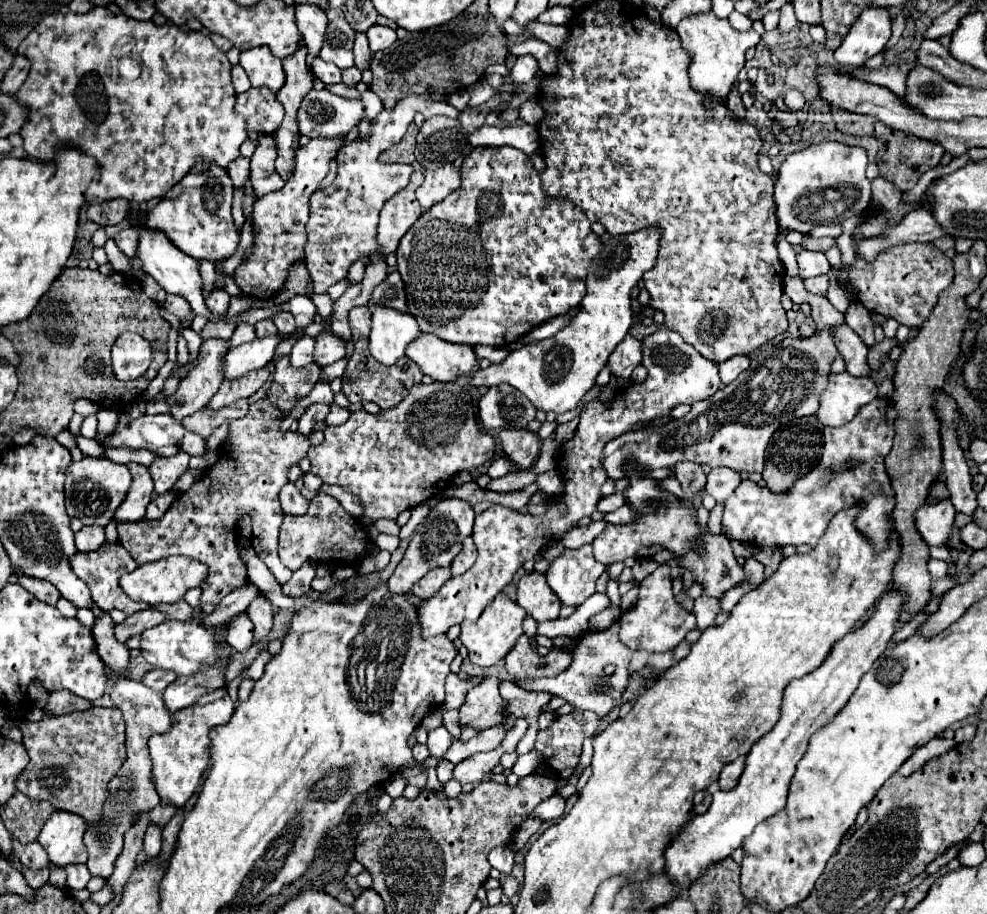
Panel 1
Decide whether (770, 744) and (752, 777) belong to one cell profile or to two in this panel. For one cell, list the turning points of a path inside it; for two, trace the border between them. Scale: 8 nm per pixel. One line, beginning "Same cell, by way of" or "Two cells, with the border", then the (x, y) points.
Same cell, by way of (757, 756)

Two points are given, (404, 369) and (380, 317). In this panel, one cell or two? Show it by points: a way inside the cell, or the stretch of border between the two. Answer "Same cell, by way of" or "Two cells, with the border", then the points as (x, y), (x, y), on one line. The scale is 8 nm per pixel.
Two cells, with the border (370, 309), (369, 350), (373, 358), (378, 363), (389, 367), (396, 364), (397, 360), (406, 355)

